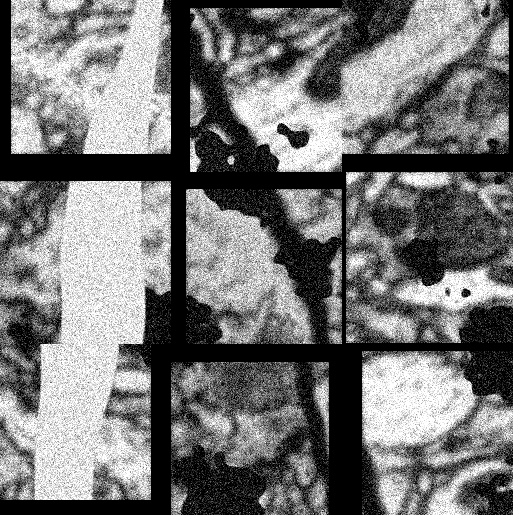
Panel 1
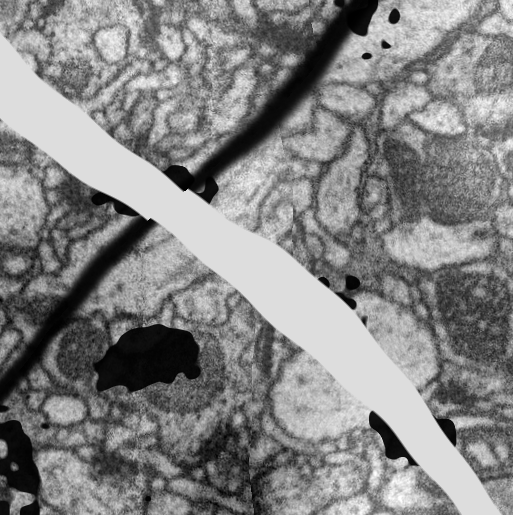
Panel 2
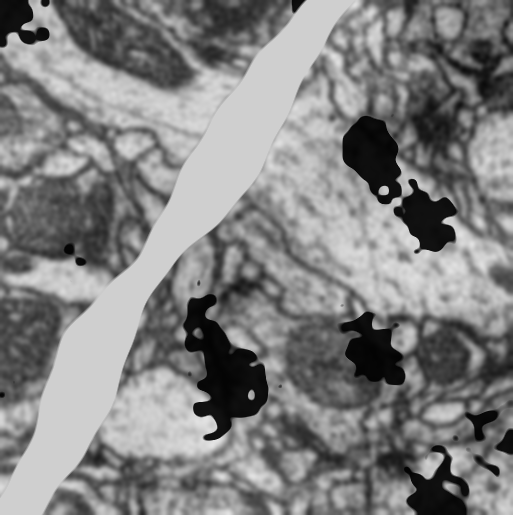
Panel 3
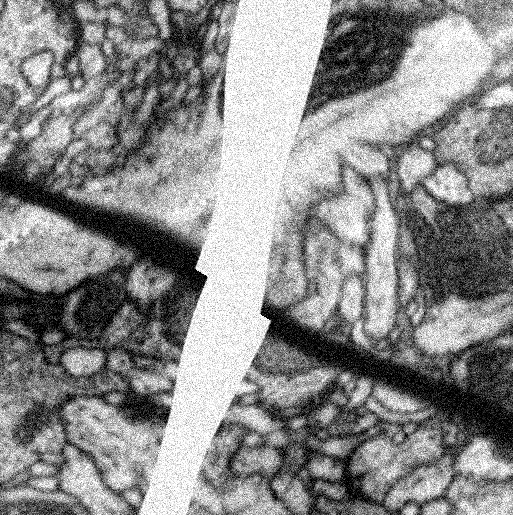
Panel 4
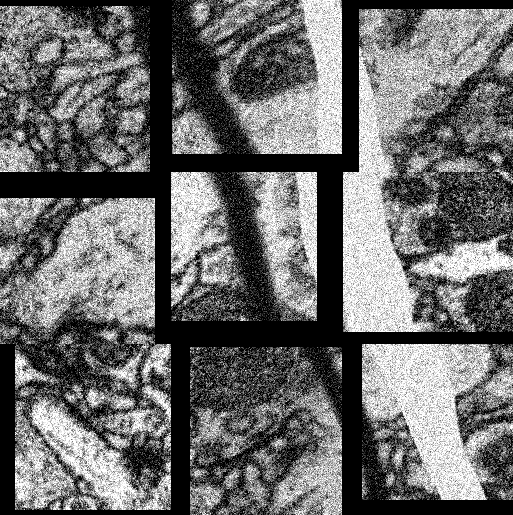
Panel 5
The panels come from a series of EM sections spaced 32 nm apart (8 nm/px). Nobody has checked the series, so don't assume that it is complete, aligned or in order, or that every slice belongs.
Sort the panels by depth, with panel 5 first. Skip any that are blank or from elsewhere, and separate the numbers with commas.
5, 1, 3, 2, 4

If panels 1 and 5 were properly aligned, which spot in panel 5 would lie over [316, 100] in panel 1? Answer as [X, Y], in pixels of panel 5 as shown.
[240, 106]

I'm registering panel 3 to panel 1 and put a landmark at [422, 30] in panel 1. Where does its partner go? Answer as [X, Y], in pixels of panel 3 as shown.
[55, 47]

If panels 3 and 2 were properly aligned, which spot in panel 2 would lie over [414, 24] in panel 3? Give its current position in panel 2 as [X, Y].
[150, 44]

